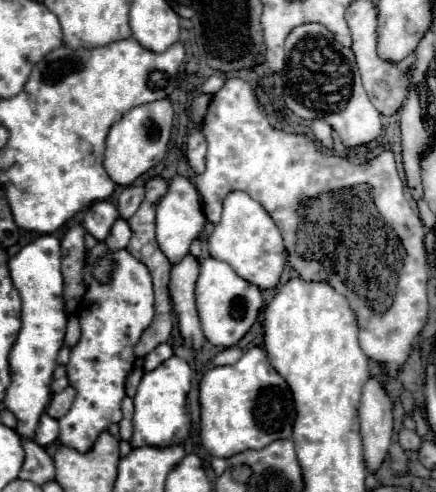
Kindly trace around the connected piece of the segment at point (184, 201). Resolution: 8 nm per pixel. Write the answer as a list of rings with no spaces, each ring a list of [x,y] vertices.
[[[176,174],[170,180],[168,192],[162,196],[162,200],[158,202],[158,210],[156,210],[156,240],[158,240],[160,250],[170,258],[172,264],[180,262],[188,254],[190,244],[194,238],[200,236],[204,222],[206,222],[206,218],[202,214],[198,190],[194,188],[194,184],[188,178]]]

